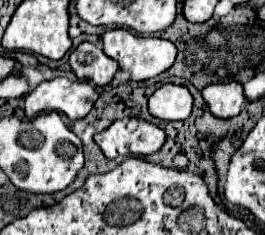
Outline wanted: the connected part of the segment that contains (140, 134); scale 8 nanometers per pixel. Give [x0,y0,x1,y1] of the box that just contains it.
[94,118,164,158]

